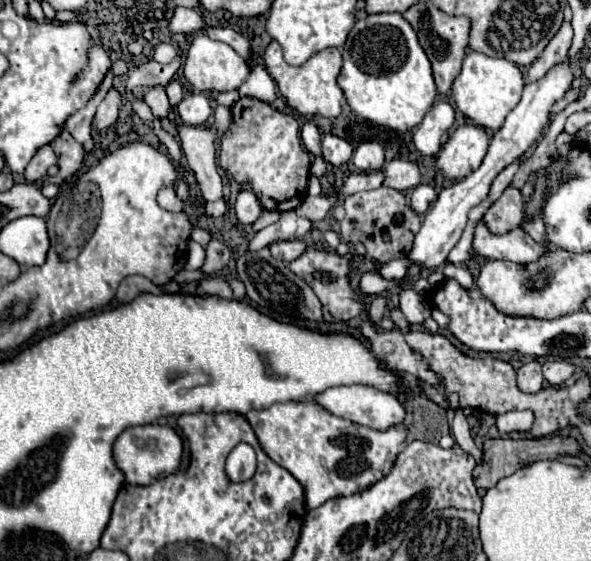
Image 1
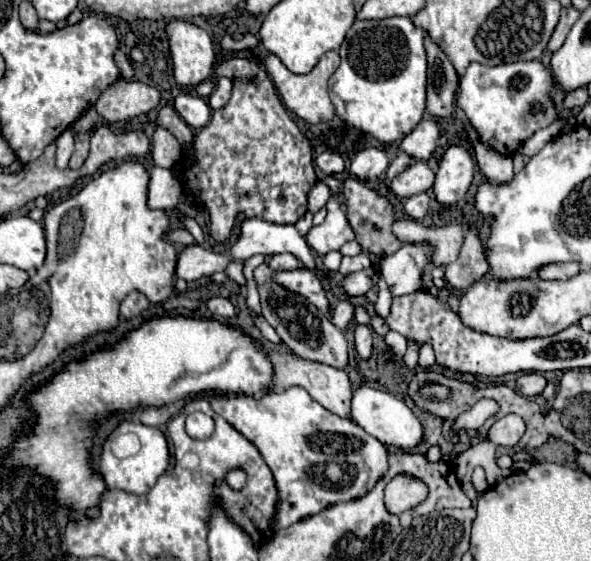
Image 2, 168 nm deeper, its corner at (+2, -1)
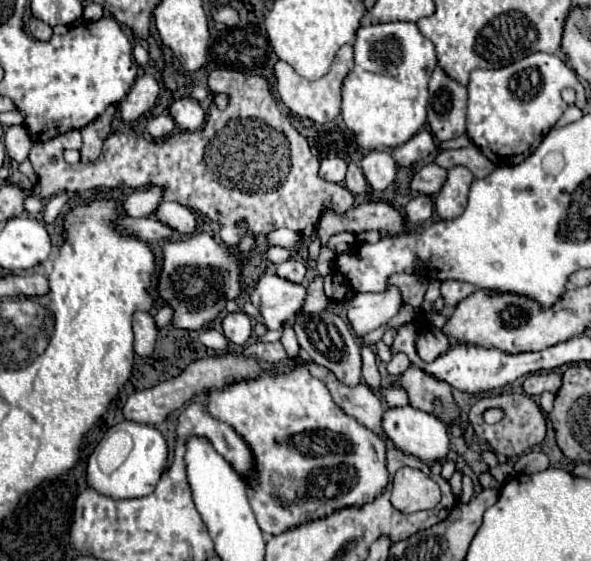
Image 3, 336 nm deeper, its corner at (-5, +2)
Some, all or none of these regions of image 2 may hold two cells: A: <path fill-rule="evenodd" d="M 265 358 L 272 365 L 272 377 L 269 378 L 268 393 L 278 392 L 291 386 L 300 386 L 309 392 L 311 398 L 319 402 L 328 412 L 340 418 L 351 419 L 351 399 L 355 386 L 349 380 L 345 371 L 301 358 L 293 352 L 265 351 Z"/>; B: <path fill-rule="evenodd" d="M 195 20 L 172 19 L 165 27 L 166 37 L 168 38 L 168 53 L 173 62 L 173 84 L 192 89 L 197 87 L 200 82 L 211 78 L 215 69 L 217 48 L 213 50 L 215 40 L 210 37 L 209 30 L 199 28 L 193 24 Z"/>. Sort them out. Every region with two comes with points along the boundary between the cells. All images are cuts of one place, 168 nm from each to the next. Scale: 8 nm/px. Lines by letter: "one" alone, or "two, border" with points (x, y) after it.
A: one
B: one

